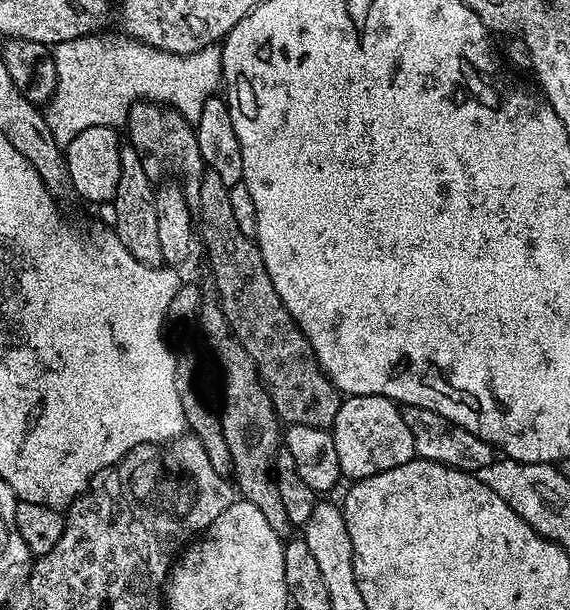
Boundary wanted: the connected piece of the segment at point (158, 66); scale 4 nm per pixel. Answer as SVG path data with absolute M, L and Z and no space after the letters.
M96 34L54 45L59 81L45 105L45 115L53 138L61 146L66 146L91 126L118 129L126 125L132 106L141 100L176 108L186 120L194 122L201 118L201 106L220 91L223 49L219 44L210 44L199 52L182 56L118 35L106 40L106 35Z

